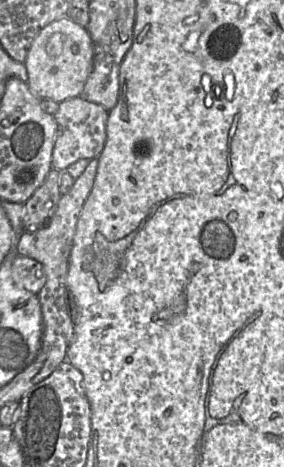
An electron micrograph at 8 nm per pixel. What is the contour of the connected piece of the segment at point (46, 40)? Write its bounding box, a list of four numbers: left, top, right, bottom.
[24,16,94,103]

